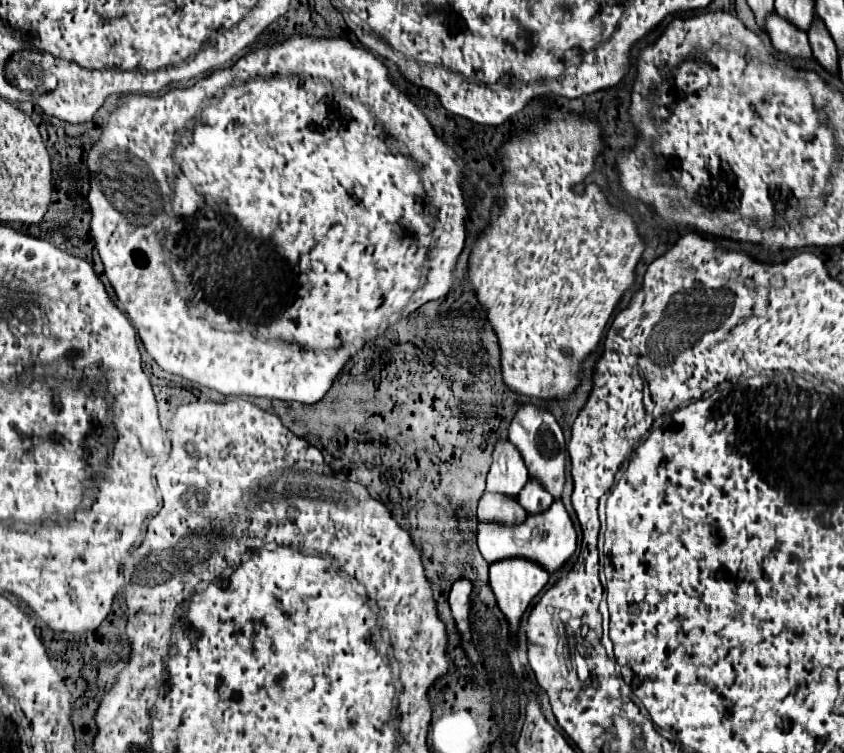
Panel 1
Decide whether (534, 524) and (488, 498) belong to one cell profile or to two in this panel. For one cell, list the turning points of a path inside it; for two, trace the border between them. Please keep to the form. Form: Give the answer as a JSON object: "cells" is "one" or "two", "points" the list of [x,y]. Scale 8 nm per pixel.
{"cells":"two","points":[[478,522],[492,521],[500,523],[518,523],[523,522],[524,518],[528,514]]}

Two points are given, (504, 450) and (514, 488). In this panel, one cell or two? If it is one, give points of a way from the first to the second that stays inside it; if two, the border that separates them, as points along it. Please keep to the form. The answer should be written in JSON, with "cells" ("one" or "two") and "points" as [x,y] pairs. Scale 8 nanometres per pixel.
{"cells":"one","points":[[509,455]]}

